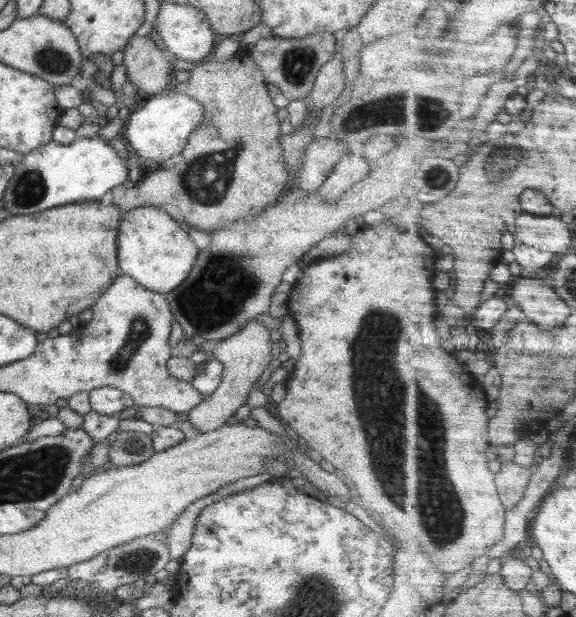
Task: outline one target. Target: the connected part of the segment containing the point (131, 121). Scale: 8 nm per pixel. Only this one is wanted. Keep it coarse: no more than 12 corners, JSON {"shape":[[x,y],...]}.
{"shape":[[178,92],[152,95],[120,134],[140,156],[177,157],[205,120]]}

